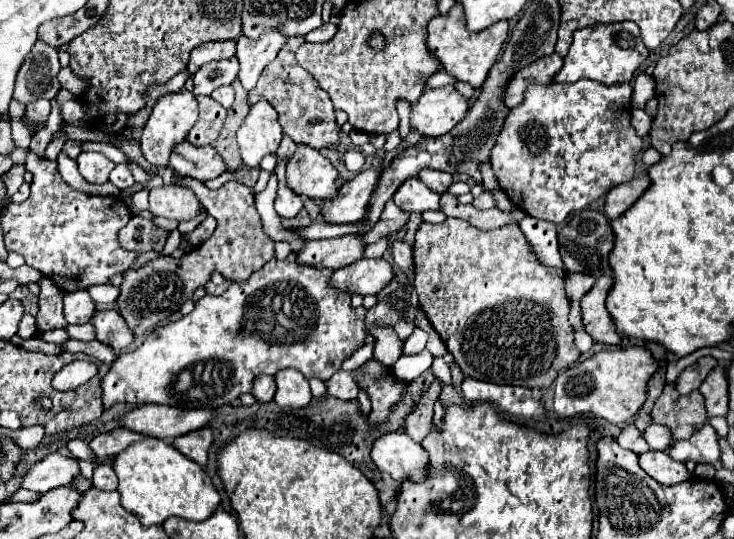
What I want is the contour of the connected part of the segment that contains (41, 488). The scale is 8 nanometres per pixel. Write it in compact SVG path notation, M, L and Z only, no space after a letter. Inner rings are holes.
M48 454L40 462L36 462L32 466L32 470L24 476L22 488L44 494L52 488L74 482L76 476L80 476L80 466L78 466L76 458L60 456L60 454Z

